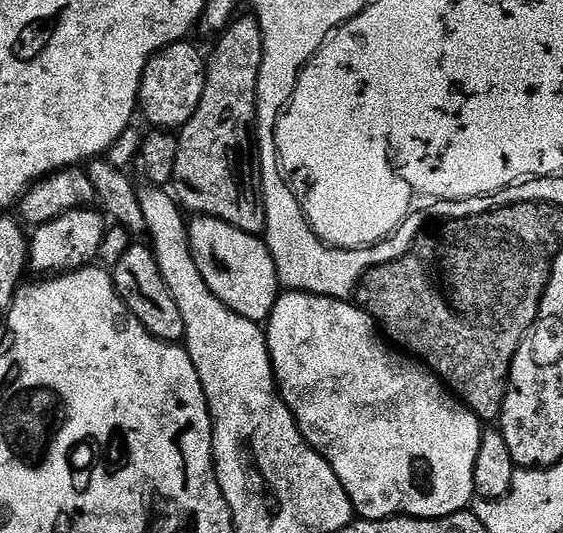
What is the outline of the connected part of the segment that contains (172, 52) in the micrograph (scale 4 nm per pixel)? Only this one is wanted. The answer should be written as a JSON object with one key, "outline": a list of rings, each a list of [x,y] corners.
{"outline":[[[191,41],[172,44],[152,55],[143,70],[143,80],[139,86],[141,115],[148,119],[155,129],[180,129],[193,117],[203,100],[207,80],[207,59]]]}

